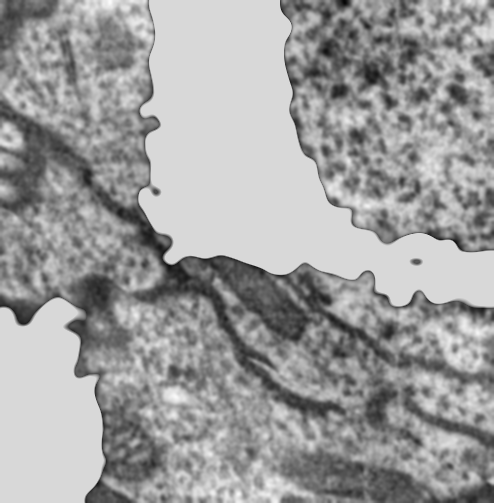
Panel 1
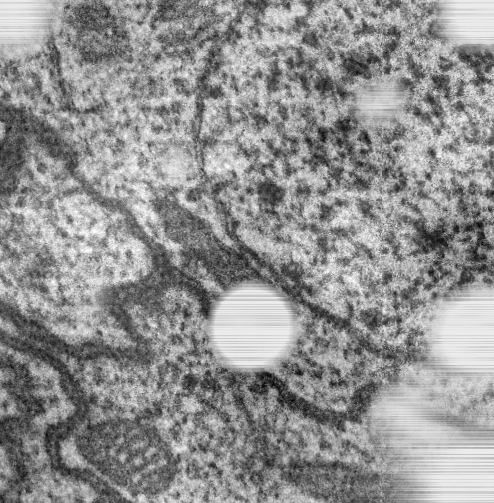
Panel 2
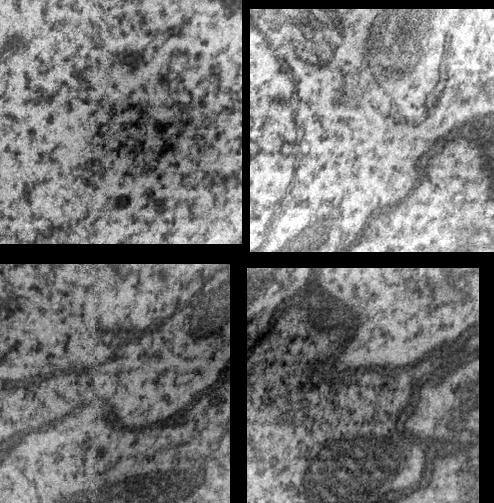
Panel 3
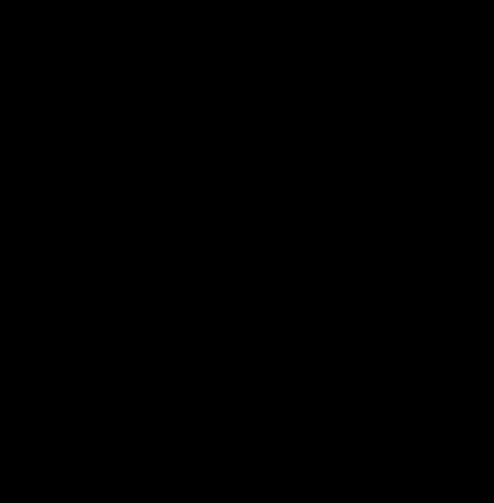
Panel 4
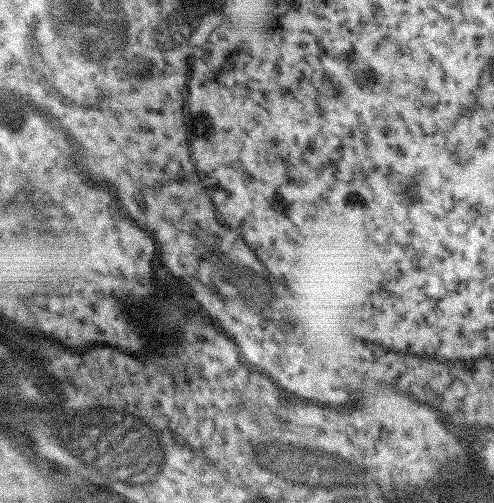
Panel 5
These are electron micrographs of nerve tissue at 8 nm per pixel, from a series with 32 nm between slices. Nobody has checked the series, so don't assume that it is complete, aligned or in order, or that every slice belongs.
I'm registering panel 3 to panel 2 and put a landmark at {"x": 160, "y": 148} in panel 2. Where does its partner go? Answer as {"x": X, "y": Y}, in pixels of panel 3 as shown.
{"x": 336, "y": 157}

